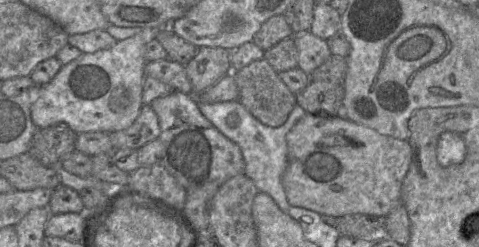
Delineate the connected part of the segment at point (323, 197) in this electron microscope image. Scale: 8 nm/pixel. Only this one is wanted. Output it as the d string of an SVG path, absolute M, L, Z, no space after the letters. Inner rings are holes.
M306 113L286 134L288 162L282 183L288 203L320 215L342 217L352 214L388 216L402 204L401 188L411 162L408 140L378 133L341 116Z

